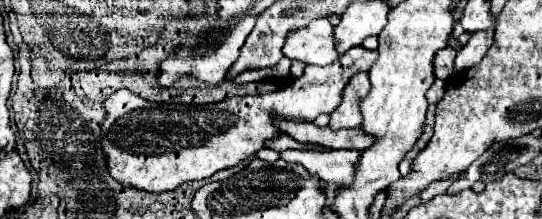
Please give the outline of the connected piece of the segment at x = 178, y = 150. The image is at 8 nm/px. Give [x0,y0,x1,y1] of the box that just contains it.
[101,47,379,193]

